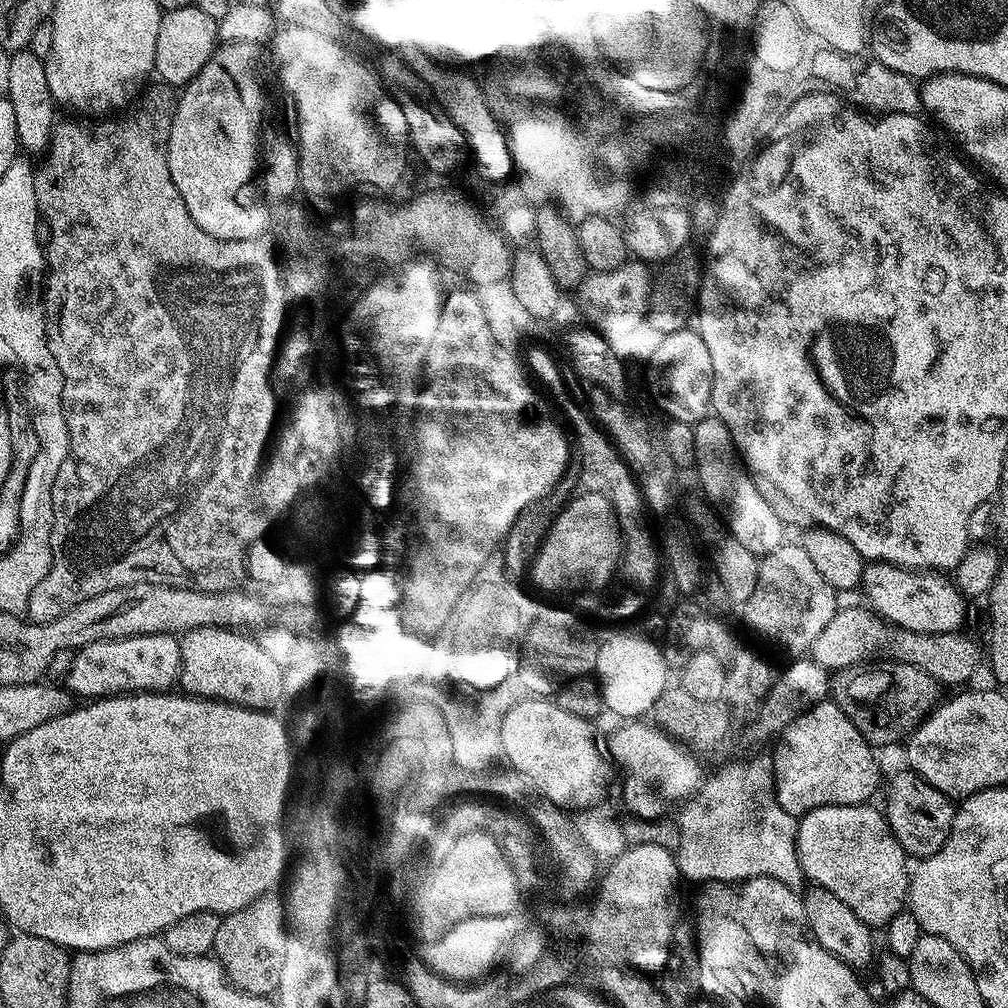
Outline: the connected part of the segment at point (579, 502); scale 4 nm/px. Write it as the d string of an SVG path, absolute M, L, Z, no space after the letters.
M581 491L567 501L553 521L531 562L530 577L548 592L559 588L600 590L615 572L617 575L621 560L622 537L612 504L602 494Z

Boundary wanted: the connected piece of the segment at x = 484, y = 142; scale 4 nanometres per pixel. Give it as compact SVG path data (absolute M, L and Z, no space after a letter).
M421 67L419 74L424 79L424 83L428 85L436 103L462 130L470 152L472 148L481 170L484 171L485 178L504 180L508 175L513 175L514 167L508 137L496 121L496 116L490 112L483 87L477 81L475 84L470 77L463 76L460 72L439 72L436 68Z

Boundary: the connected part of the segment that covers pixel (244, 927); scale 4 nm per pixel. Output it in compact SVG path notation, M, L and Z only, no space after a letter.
M273 890L262 893L221 919L218 932L214 934L212 952L224 972L225 980L233 988L248 996L268 998L275 993L282 970L282 950L286 947L286 936L282 931L283 916L281 893Z

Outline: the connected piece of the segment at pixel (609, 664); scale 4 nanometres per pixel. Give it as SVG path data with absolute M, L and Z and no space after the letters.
M620 632L609 640L599 641L594 676L609 713L612 711L616 716L628 716L624 718L640 718L643 712L644 715L651 713L654 702L658 702L665 688L669 687L670 665L664 659L661 645L657 641L628 632Z

